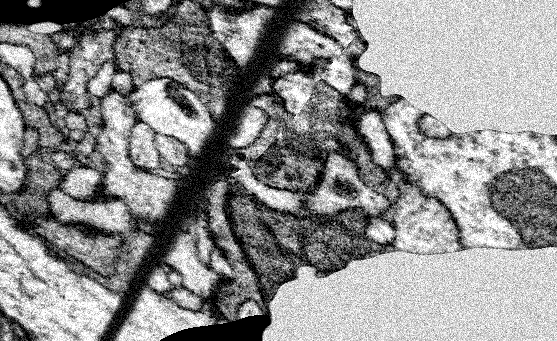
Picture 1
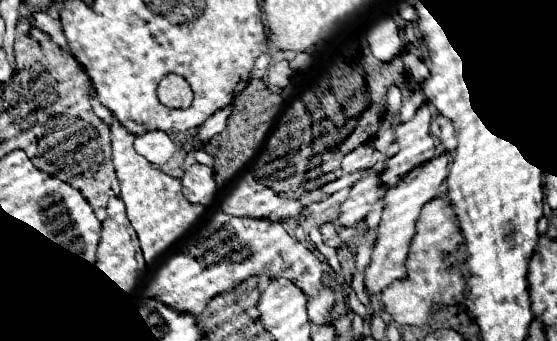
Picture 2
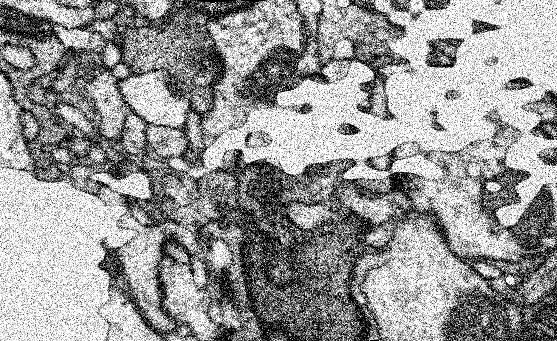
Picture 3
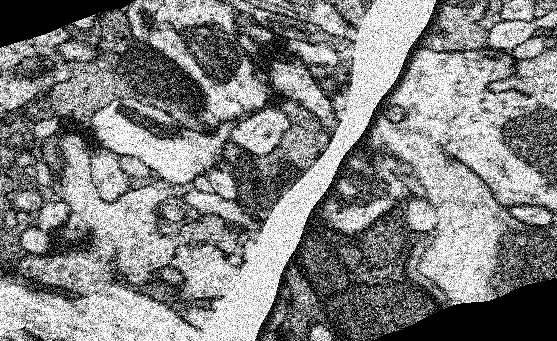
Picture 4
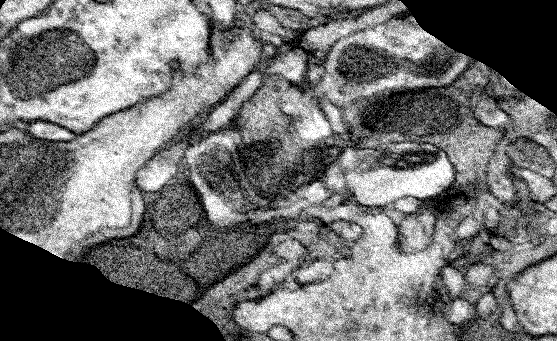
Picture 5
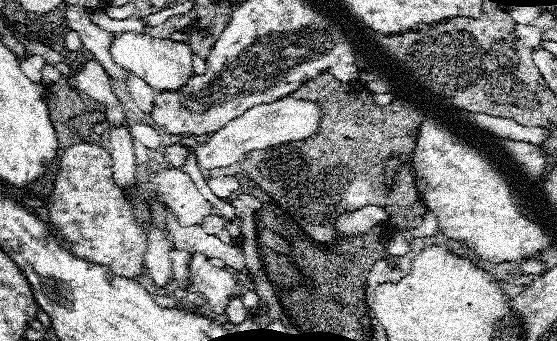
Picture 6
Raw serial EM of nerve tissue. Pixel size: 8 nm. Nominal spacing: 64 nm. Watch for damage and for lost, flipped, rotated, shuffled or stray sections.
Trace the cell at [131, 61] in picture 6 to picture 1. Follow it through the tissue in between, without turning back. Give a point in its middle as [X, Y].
[167, 108]

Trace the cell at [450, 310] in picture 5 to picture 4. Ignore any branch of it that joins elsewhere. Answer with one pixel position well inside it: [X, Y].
[32, 239]

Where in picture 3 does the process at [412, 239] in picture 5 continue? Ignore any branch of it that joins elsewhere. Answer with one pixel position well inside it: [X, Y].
[134, 139]

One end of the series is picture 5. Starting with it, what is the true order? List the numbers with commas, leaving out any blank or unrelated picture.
5, 4, 1, 3, 2, 6

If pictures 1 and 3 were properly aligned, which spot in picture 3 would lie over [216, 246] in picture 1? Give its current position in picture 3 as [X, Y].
[227, 297]

